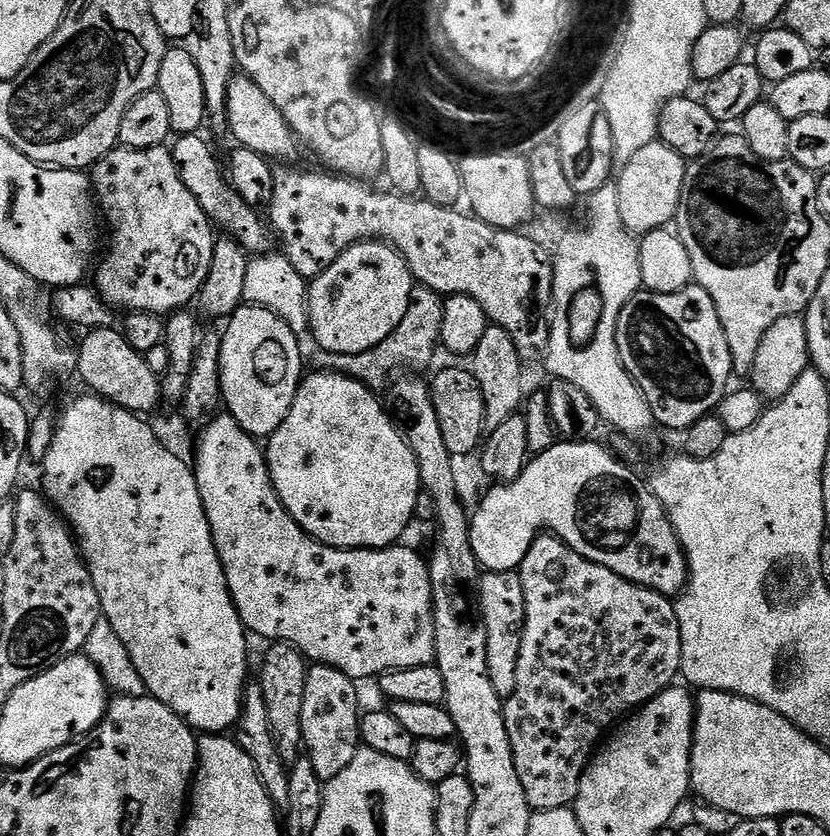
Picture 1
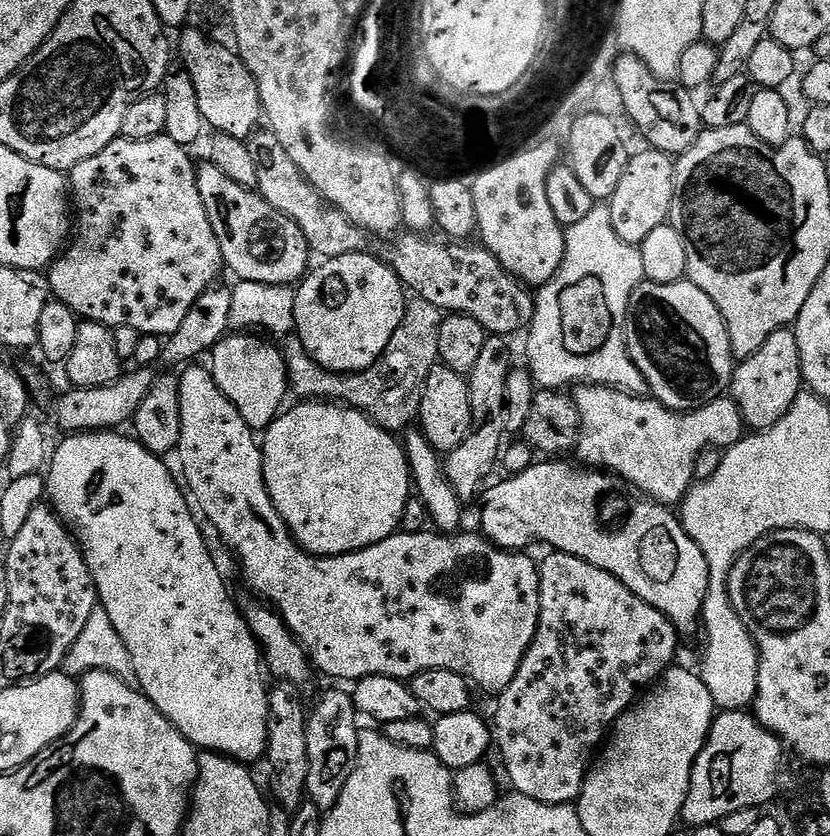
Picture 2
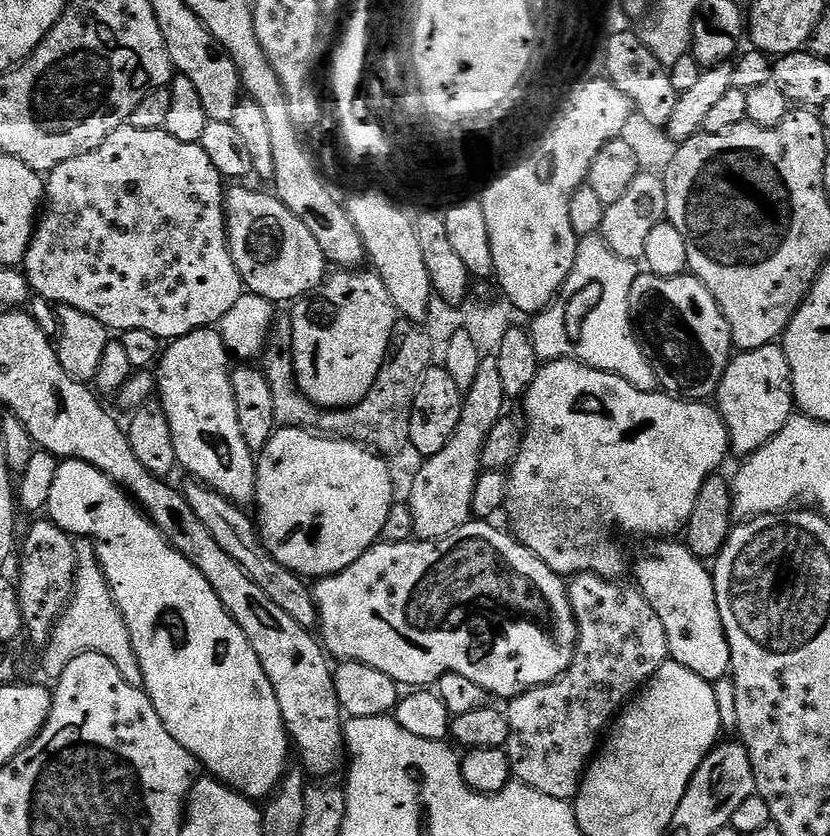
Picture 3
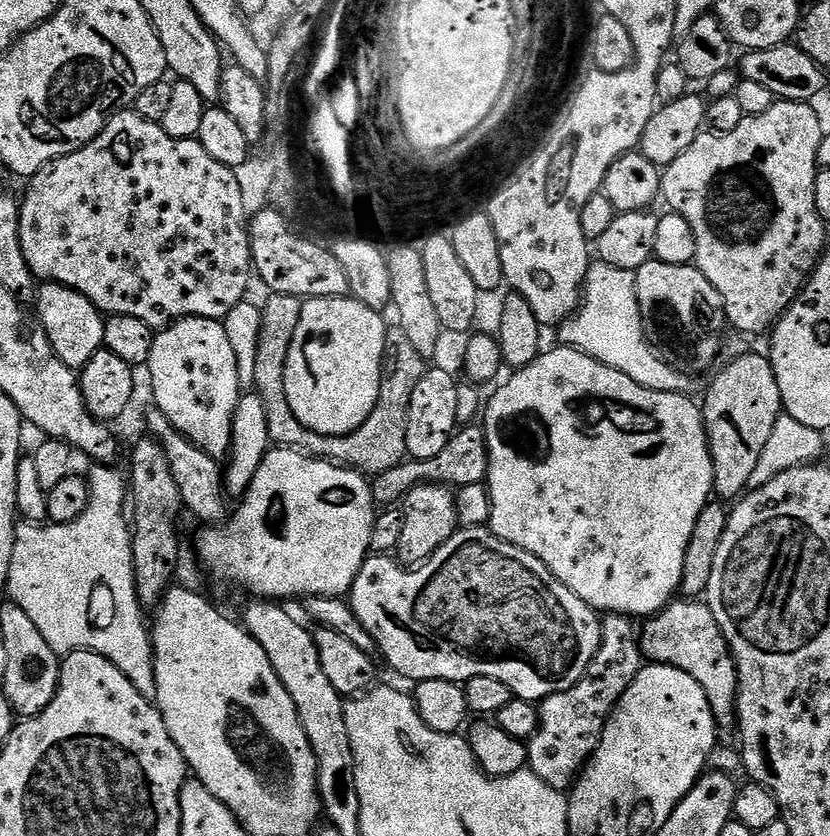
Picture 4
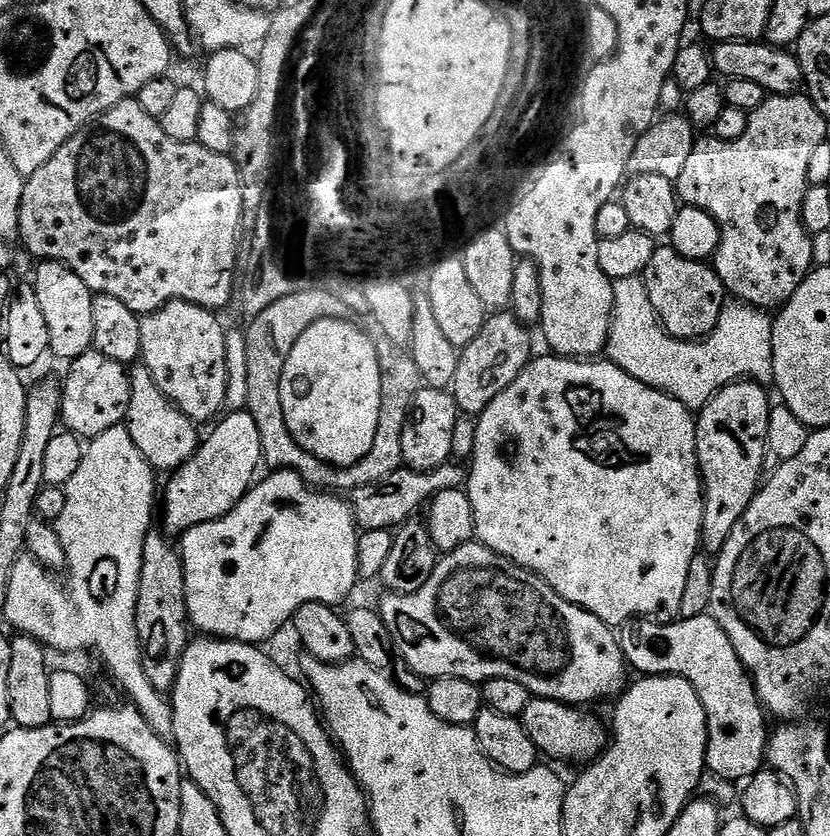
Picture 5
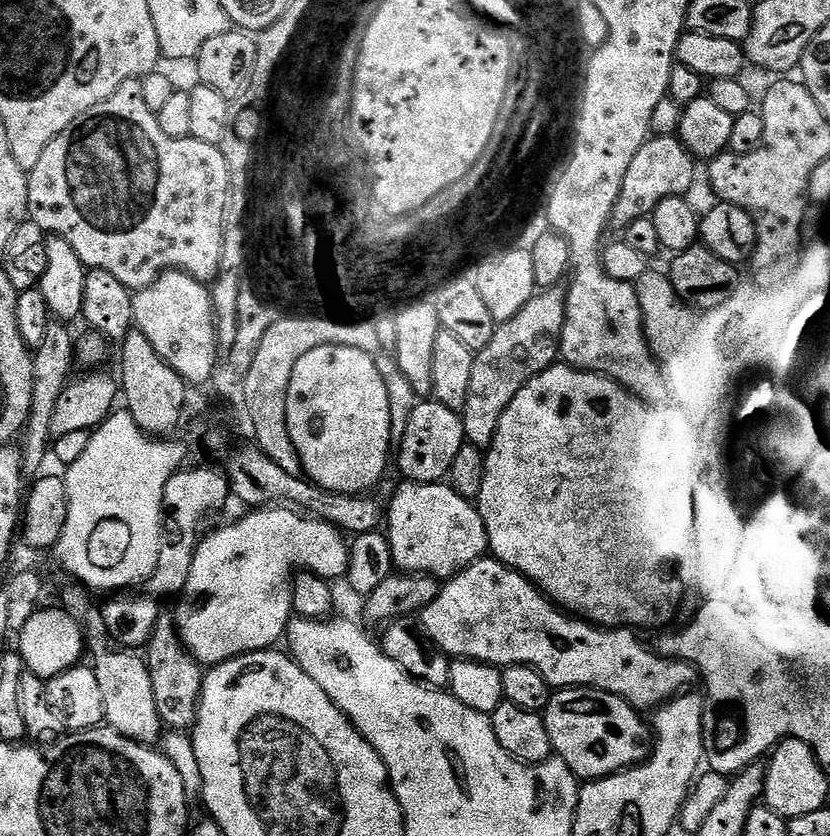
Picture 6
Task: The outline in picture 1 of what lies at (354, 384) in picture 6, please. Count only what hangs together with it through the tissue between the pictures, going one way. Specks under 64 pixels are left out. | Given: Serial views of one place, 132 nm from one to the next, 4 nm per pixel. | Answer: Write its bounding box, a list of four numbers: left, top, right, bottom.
[308,242,413,354]

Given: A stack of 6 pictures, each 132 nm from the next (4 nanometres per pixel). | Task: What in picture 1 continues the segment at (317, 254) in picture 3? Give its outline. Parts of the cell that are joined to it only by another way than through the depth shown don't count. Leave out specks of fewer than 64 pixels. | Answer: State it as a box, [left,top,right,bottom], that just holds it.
[170,134,270,254]

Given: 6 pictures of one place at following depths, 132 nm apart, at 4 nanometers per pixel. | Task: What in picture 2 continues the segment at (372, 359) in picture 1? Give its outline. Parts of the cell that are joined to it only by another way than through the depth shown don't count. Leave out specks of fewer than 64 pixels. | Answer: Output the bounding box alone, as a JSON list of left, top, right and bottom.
[282,298,445,433]

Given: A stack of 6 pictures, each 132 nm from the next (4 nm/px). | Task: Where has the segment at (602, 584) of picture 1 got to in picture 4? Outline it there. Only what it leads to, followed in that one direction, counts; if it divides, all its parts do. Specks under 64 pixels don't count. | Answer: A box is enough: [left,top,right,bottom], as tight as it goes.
[527,615,645,790]

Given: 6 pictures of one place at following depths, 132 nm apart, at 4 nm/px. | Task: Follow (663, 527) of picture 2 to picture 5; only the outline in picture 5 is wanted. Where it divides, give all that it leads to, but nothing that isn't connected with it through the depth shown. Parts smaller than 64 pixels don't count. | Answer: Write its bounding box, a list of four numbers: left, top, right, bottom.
[618,614,770,782]

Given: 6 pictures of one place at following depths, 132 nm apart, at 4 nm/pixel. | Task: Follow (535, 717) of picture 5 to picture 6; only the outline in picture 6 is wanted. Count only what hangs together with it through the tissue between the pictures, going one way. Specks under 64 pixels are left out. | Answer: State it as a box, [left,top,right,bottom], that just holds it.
[543,688,650,782]

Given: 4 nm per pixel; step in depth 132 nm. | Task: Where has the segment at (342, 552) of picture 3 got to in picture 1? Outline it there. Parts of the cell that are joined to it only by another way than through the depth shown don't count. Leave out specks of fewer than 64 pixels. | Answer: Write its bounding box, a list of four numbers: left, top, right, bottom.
[266,371,422,548]

